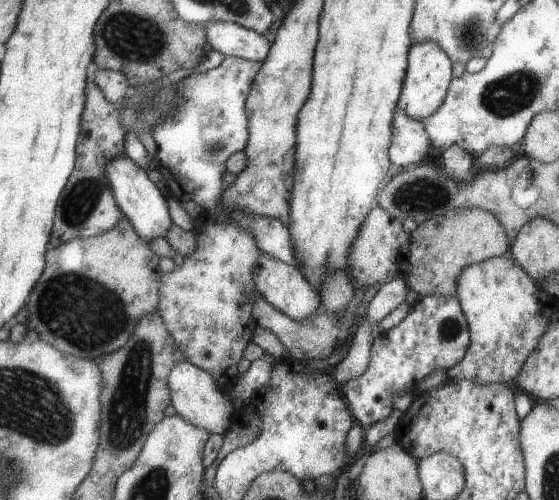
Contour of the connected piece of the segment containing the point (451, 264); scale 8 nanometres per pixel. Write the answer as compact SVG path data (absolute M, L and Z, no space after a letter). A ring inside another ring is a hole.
M457 208L430 216L410 233L410 250L405 273L406 285L417 295L436 293L456 297L456 279L466 265L497 257L507 249L509 241L499 219L481 208Z

